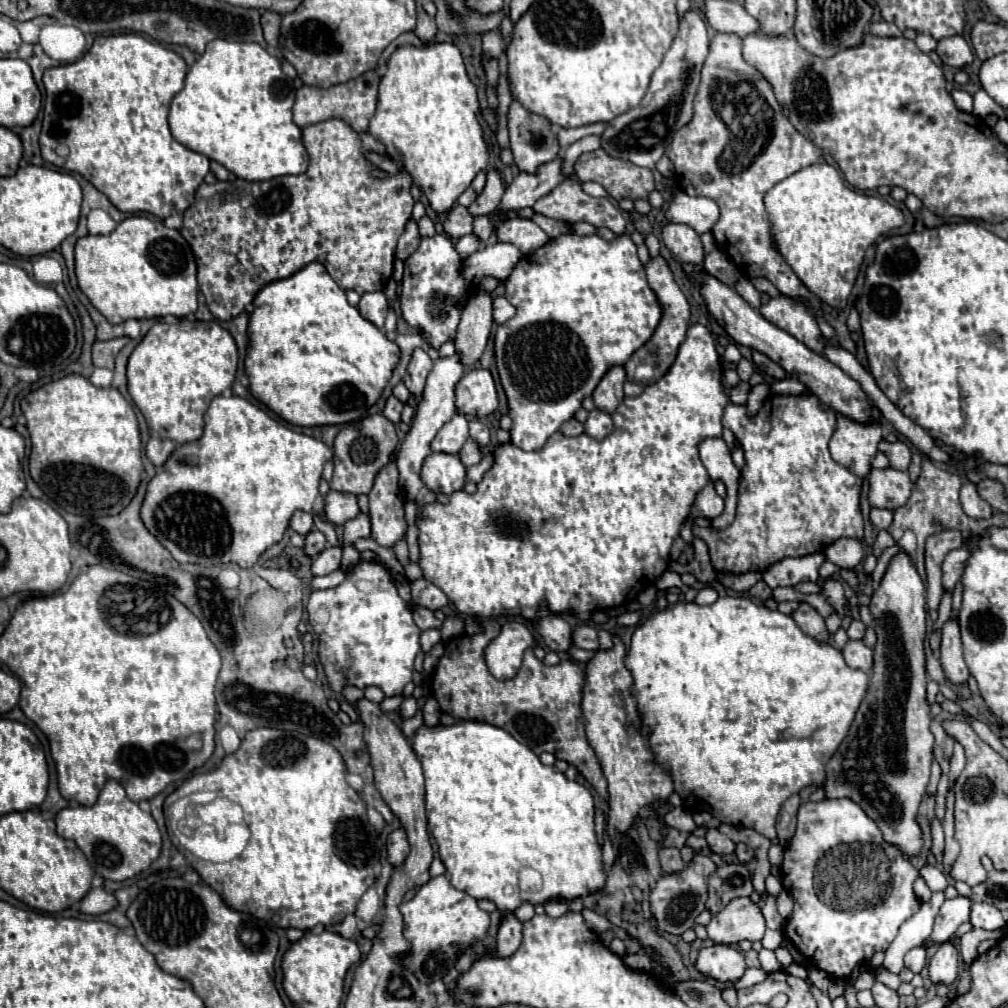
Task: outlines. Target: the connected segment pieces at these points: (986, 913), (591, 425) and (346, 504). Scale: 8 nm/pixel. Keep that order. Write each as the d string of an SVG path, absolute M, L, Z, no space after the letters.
M974 902L972 912L970 912L970 924L974 928L984 928L984 930L998 930L1006 924L1002 918L1002 912L988 904L988 902Z
M594 408L590 412L590 416L584 422L584 426L586 426L586 434L590 434L590 436L594 436L598 440L606 438L606 436L610 436L614 432L612 416L608 412L604 412L604 410L598 410L598 408Z
M332 492L326 498L326 516L332 524L346 524L348 520L354 520L360 514L358 498L354 494L342 494L342 492Z

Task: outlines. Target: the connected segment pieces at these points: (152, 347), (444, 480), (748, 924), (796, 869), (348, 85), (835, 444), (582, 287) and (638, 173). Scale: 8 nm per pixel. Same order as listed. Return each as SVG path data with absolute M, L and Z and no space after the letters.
M216 322L154 324L128 360L128 392L144 414L150 430L176 444L202 438L204 412L212 398L232 386L238 368L238 348L228 330Z
M432 452L432 456L424 460L422 472L426 488L436 494L454 494L466 484L466 466L454 454Z
M750 898L730 900L706 926L708 938L716 944L738 944L740 940L762 940L766 920L760 904Z
M824 798L820 802L806 802L800 806L798 810L798 828L796 828L796 834L794 838L790 840L790 844L784 848L784 862L782 862L782 884L786 888L788 894L792 894L794 898L794 914L792 918L786 922L786 928L784 928L784 936L796 944L796 948L808 958L808 962L816 964L818 968L826 970L830 976L834 978L846 978L852 968L856 966L856 962L860 962L862 958L866 956L872 956L876 950L886 950L890 946L890 942L894 940L900 924L910 918L916 908L920 908L920 900L916 898L914 890L912 890L912 882L916 880L918 876L918 870L902 858L900 850L894 848L892 844L888 844L884 838L882 838L882 832L880 828L876 826L876 822L850 798L836 798L836 800L830 800L830 798Z
M370 70L354 80L348 80L344 84L334 84L330 88L318 88L318 86L302 86L296 92L296 102L294 102L294 122L304 128L310 124L324 122L328 118L340 118L348 122L356 132L364 132L368 128L370 118L374 116L376 110L376 100L378 100L378 84L380 76Z
M836 412L836 430L830 440L830 452L836 462L846 466L856 476L864 478L870 472L870 462L878 452L882 426L874 422L854 422L852 418Z
M560 234L558 238L552 238L550 242L546 242L540 250L536 250L534 254L522 256L520 262L514 266L512 274L508 276L508 280L504 280L506 286L506 298L508 302L516 308L516 314L502 326L498 326L496 330L496 340L494 340L494 348L496 348L496 360L498 360L498 372L500 372L500 380L502 386L508 394L508 408L510 408L510 416L514 420L514 426L510 428L510 442L516 444L522 450L540 450L546 440L560 430L560 426L564 422L568 422L570 418L574 418L576 410L582 406L582 398L590 396L592 390L596 388L596 384L600 382L600 378L604 376L604 372L612 366L612 364L624 364L628 360L628 356L640 348L648 336L652 336L658 320L660 320L660 304L654 296L654 292L650 290L648 282L646 282L646 272L644 266L638 260L636 254L636 246L630 240L628 234L616 236L612 242L602 240L600 236L576 236L576 234Z
M604 150L582 154L574 164L574 172L580 182L594 180L602 184L614 200L648 198L648 192L656 188L652 170L636 168L628 160L610 158Z

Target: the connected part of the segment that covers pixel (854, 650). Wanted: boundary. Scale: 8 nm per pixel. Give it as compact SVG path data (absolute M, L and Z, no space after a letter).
M848 640L842 648L842 656L850 668L858 668L862 672L872 670L872 648L868 648L862 640Z

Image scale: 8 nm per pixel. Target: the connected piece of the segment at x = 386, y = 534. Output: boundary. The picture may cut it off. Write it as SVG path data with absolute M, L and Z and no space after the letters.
M394 462L378 472L374 488L368 494L368 502L372 538L380 546L388 548L404 540L408 524L404 520L404 498L398 486L398 468Z

